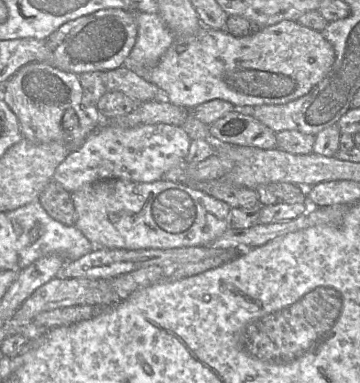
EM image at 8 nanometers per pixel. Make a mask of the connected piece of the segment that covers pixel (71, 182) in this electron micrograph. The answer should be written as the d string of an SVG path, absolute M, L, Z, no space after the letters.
M158 123L122 128L103 124L91 132L81 146L58 165L53 179L69 193L106 179L139 183L159 181L167 171L185 162L190 142L190 137L181 126Z

